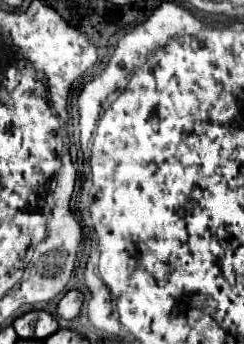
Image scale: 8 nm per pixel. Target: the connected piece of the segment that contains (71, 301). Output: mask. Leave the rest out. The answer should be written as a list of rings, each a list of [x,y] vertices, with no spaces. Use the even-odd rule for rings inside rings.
[[[71,289],[65,293],[65,297],[59,301],[57,305],[57,313],[63,319],[75,319],[79,315],[79,309],[83,305],[83,293],[79,293],[77,289]]]

